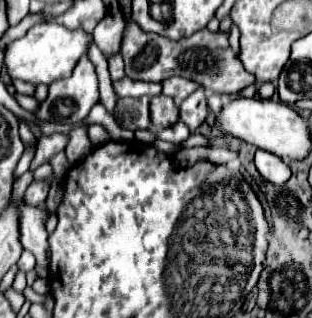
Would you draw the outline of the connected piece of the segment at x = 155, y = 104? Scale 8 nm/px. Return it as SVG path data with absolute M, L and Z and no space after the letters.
M154 96L150 100L150 116L154 128L168 128L178 122L178 106L170 96Z

